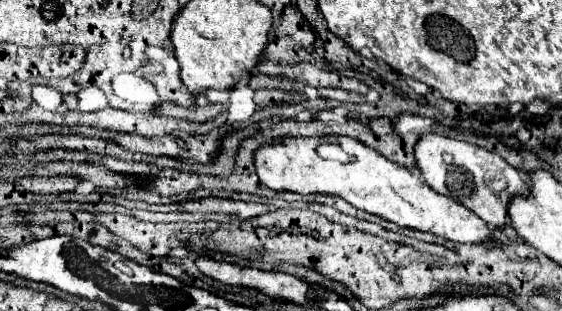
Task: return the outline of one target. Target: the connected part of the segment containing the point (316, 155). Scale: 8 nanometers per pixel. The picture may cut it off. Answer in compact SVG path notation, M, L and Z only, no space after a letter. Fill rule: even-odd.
M352 137L276 139L256 151L256 173L260 181L274 191L336 195L398 227L428 231L448 241L480 245L492 239L492 229L462 203L436 193L418 173L394 161L386 161L386 157Z

